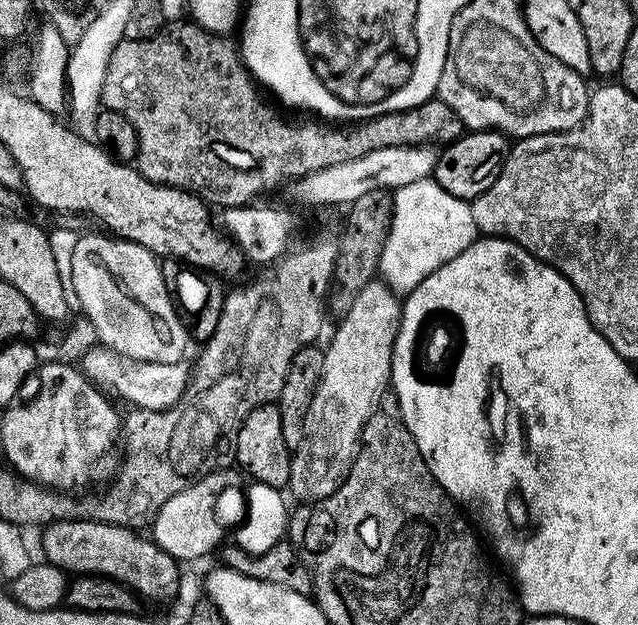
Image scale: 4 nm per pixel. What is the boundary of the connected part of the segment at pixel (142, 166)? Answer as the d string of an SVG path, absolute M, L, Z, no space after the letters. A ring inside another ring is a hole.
M172 20L165 25L163 30L158 31L157 34L150 36L146 40L124 38L114 48L113 55L110 56L109 67L106 70L105 84L102 85L101 103L103 109L122 112L122 116L126 116L126 120L130 120L130 124L134 124L134 132L138 132L139 150L136 154L134 165L142 176L146 176L146 180L150 180L154 184L162 184L163 186L176 186L179 190L188 190L190 193L195 194L197 198L203 198L205 203L211 204L213 207L215 207L214 205L220 206L219 208L247 206L255 203L259 199L256 198L259 194L264 194L267 190L272 190L275 186L282 185L283 182L290 181L289 183L291 183L293 180L299 180L308 174L318 172L322 168L334 168L334 164L346 164L346 160L358 160L358 156L366 156L366 152L378 152L378 148L447 144L455 142L461 134L465 133L466 128L460 123L458 116L454 116L452 109L435 96L409 110L386 112L373 118L365 118L361 121L347 124L333 124L331 121L317 120L312 116L305 117L305 122L299 122L296 118L283 118L275 110L277 107L262 93L256 79L244 67L244 61L240 59L239 49L233 43L231 46L228 41L227 37L213 36L201 30L191 20Z

